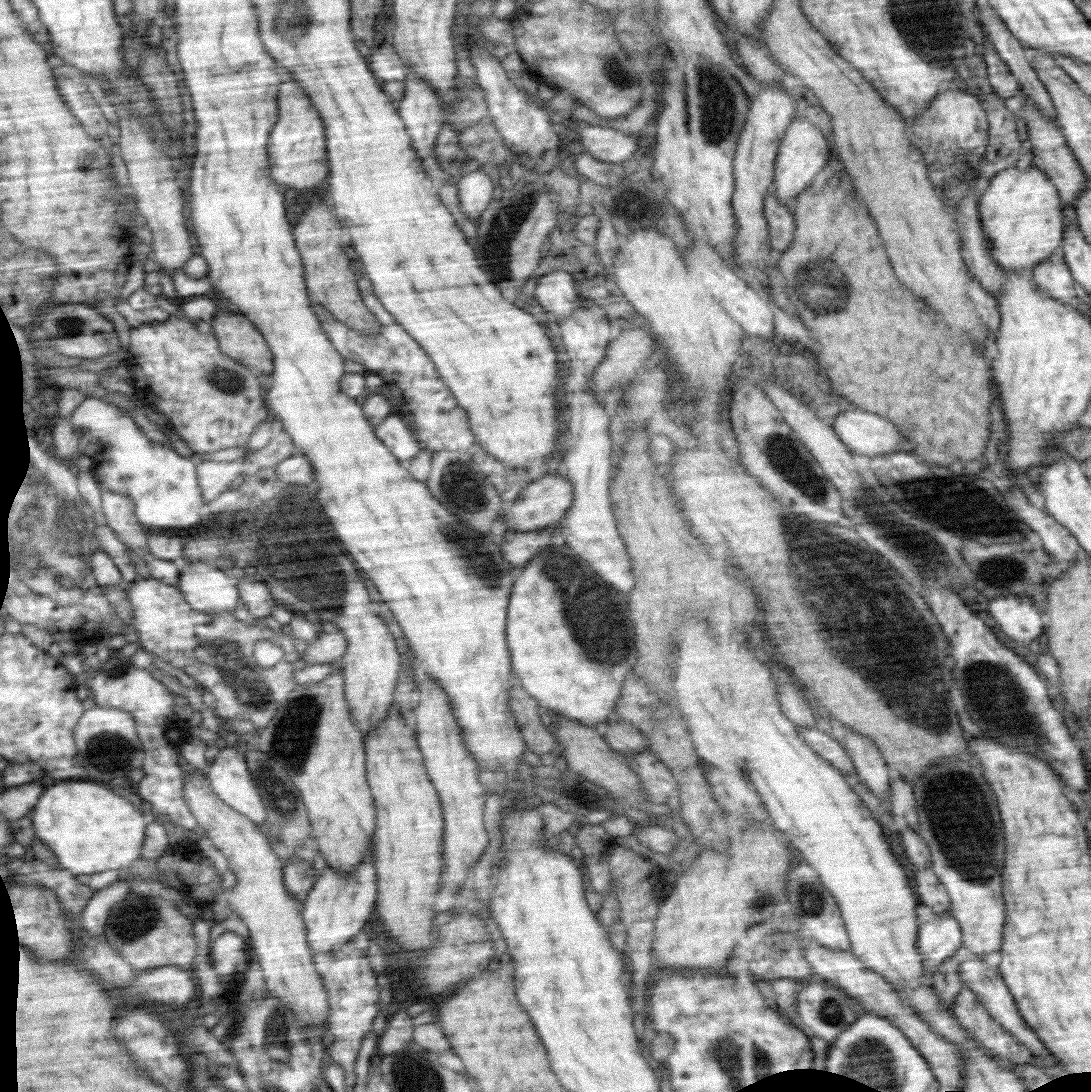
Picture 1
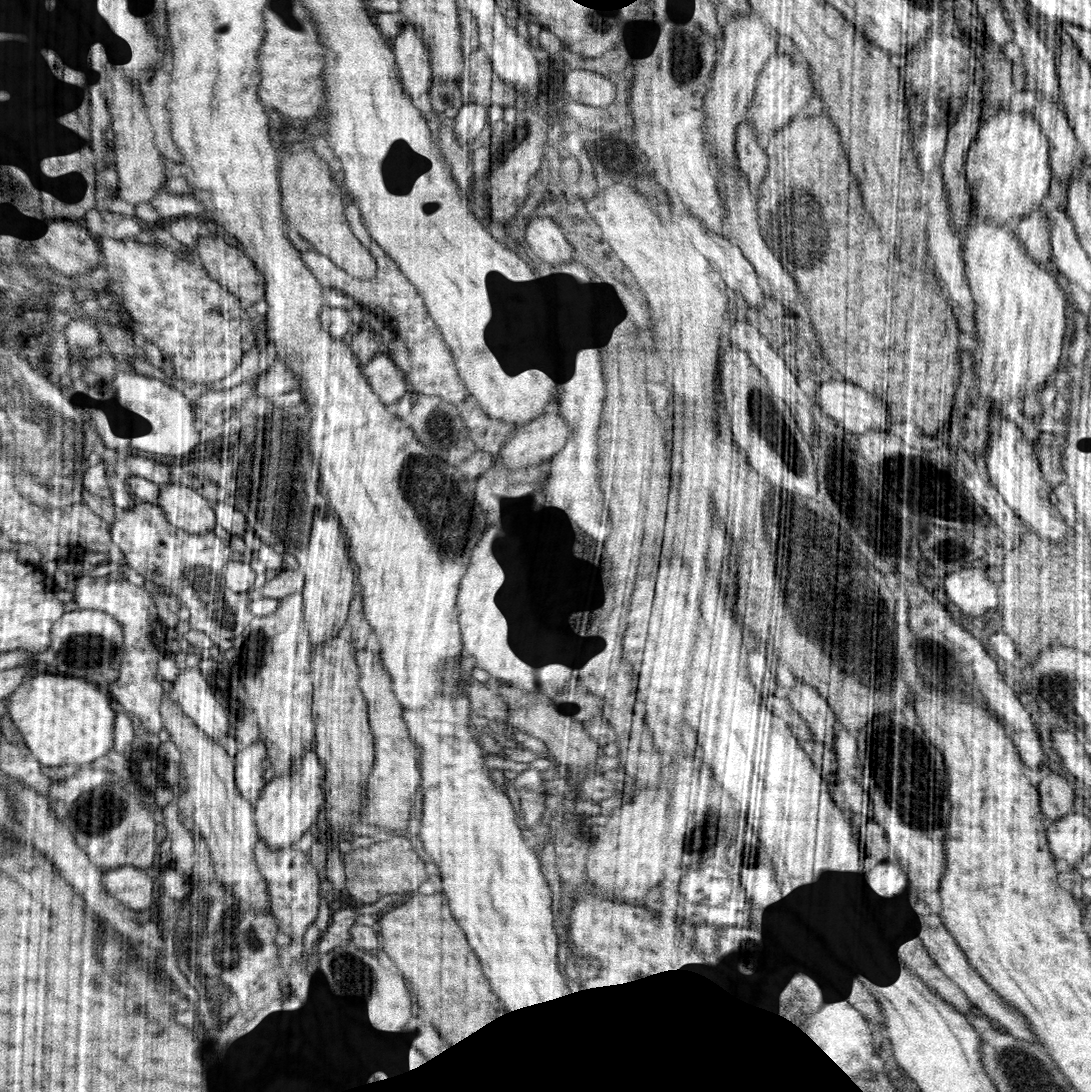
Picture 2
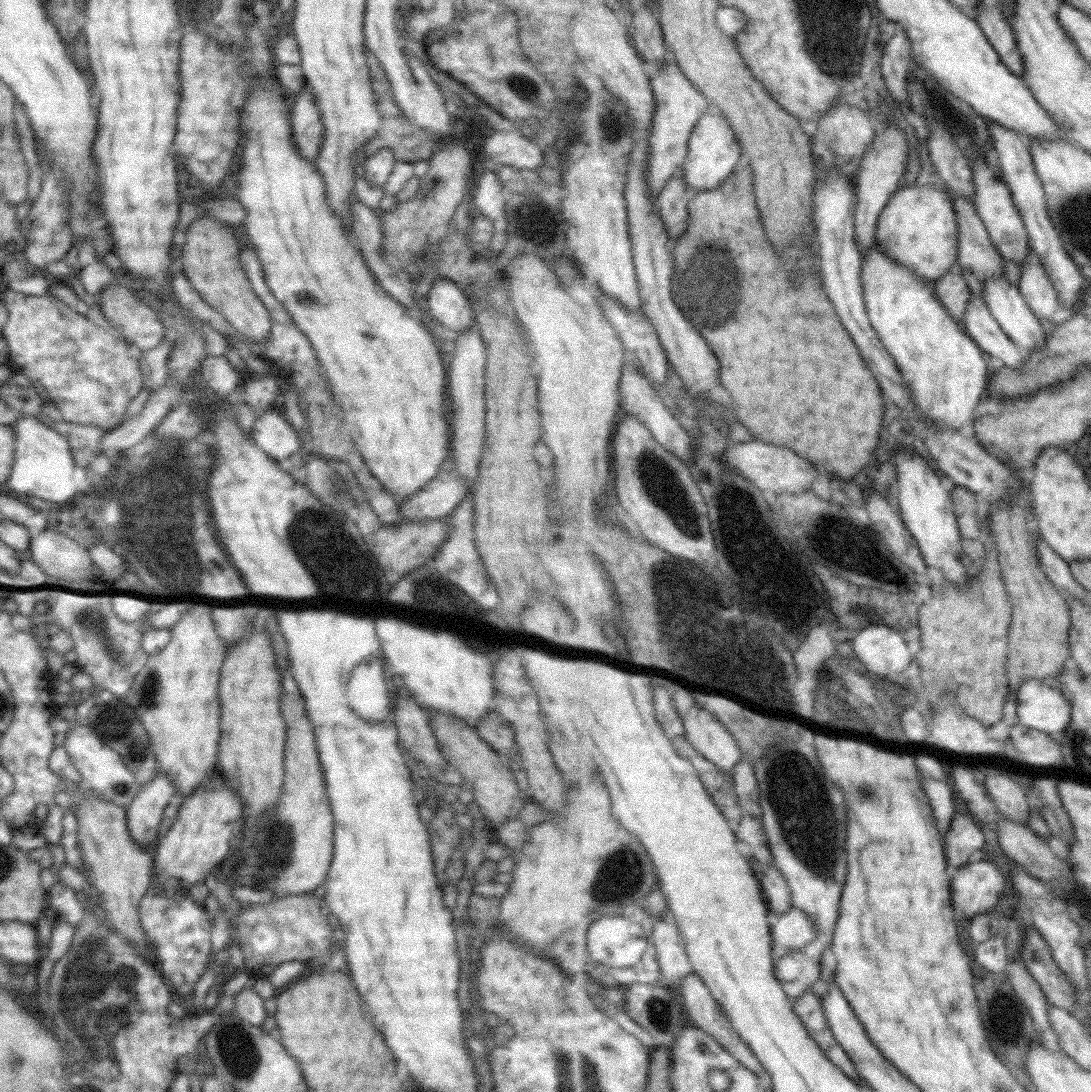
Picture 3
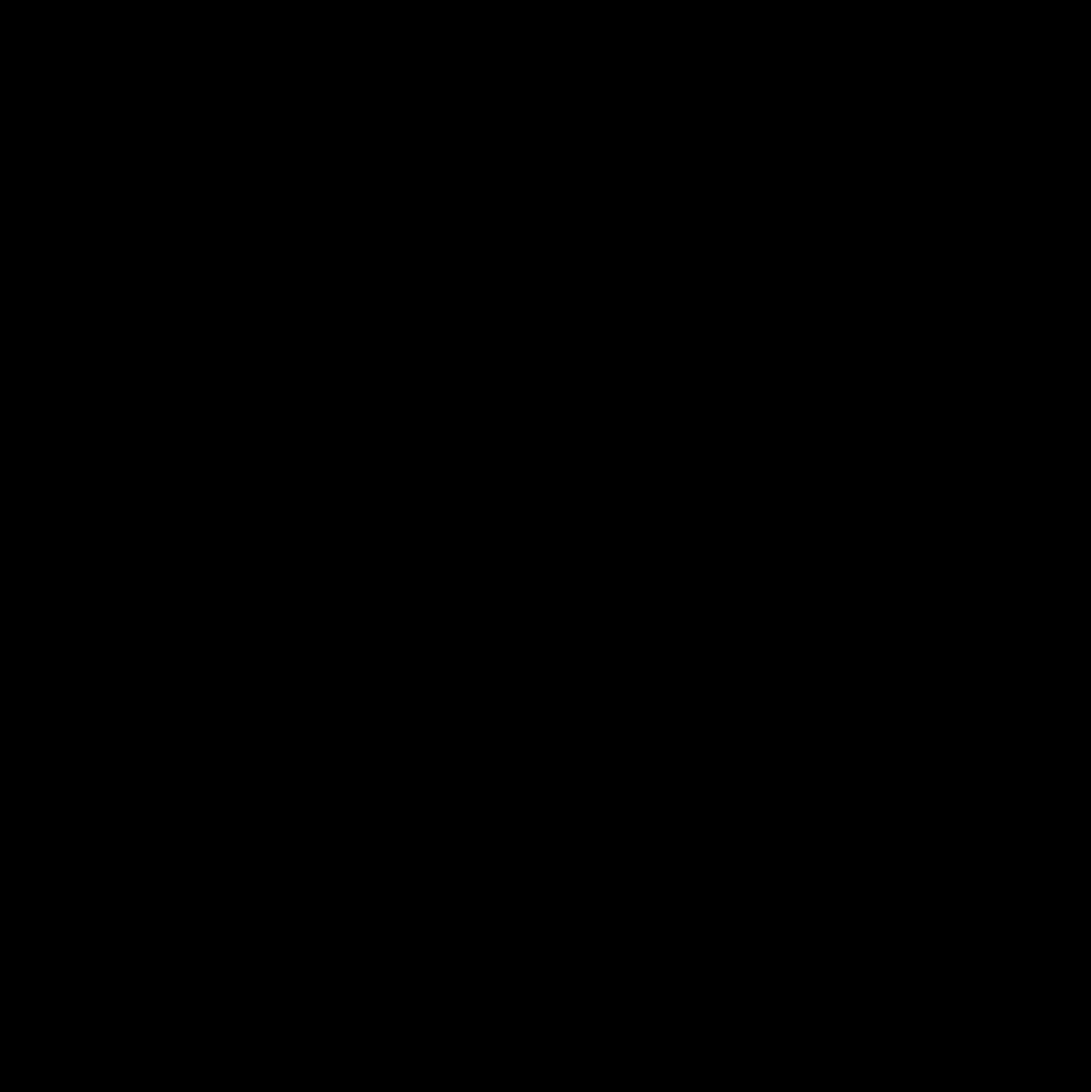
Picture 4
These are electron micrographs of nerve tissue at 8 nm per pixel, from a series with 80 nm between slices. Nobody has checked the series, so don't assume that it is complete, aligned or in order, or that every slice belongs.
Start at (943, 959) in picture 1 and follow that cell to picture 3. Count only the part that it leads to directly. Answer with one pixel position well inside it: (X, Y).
(796, 930)

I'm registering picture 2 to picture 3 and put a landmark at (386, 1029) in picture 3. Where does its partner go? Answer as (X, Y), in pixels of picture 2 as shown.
(484, 952)

